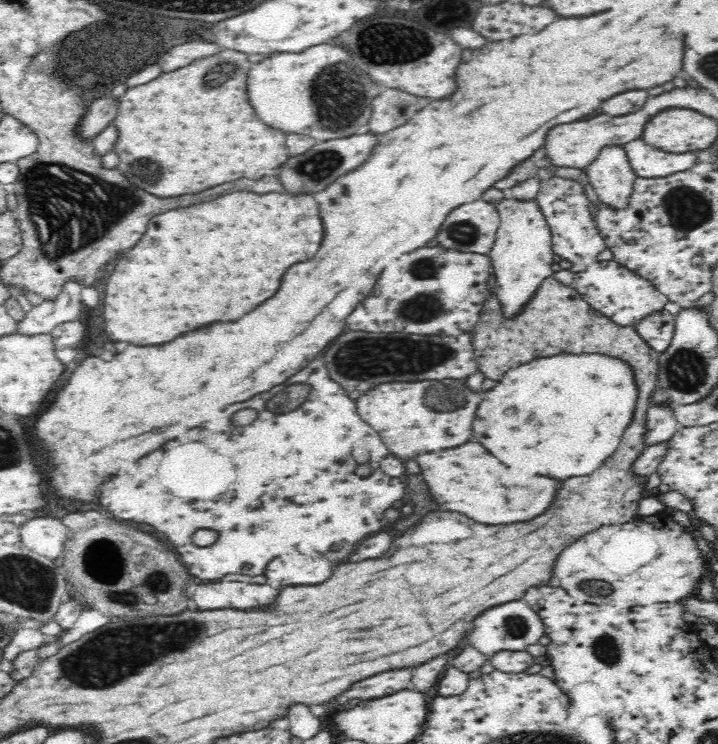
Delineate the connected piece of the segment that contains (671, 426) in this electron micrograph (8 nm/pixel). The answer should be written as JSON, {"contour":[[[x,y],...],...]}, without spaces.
{"contour":[[[664,403],[649,405],[646,411],[644,446],[656,447],[668,442],[679,426],[674,421],[673,406]]]}

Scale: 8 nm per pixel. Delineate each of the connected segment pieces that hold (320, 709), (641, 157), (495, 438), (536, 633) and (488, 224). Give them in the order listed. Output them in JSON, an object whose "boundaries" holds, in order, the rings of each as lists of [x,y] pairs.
{"boundaries":[[[[398,670],[398,672],[382,672],[378,676],[370,676],[366,680],[360,680],[356,684],[342,692],[341,696],[336,697],[326,704],[314,705],[311,712],[319,718],[338,710],[342,703],[351,702],[352,698],[359,698],[361,701],[377,700],[382,696],[390,696],[402,688],[414,688],[410,680],[408,670]]],[[[642,140],[628,142],[624,148],[637,177],[660,179],[689,171],[698,162],[694,152],[672,153],[650,147]]],[[[558,353],[554,356],[533,358],[524,364],[520,364],[518,368],[510,368],[504,374],[504,378],[497,381],[496,386],[492,390],[482,392],[480,398],[480,406],[476,412],[476,420],[474,420],[474,438],[486,446],[494,456],[506,460],[506,464],[516,464],[526,468],[526,472],[530,474],[540,474],[540,476],[550,476],[550,478],[572,478],[577,476],[586,476],[597,471],[614,454],[616,448],[625,435],[626,428],[633,424],[634,414],[637,412],[637,404],[640,399],[641,392],[638,391],[637,380],[634,379],[634,367],[628,361],[622,360],[621,357],[606,355],[606,353],[587,353],[580,354],[562,354]]],[[[522,600],[508,602],[496,608],[486,610],[478,620],[474,620],[474,628],[468,632],[468,644],[475,650],[482,652],[488,660],[500,652],[526,651],[528,646],[538,644],[540,638],[546,635],[546,628],[542,618]]],[[[482,200],[462,204],[444,220],[434,242],[447,251],[488,255],[499,224],[499,214],[493,204]]]]}

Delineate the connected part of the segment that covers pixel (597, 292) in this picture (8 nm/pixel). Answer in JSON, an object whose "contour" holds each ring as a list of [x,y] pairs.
{"contour":[[[614,260],[596,262],[584,272],[574,274],[574,282],[578,293],[596,310],[621,325],[634,325],[643,316],[648,316],[655,310],[664,309],[669,298],[658,291],[654,284],[637,272]]]}

